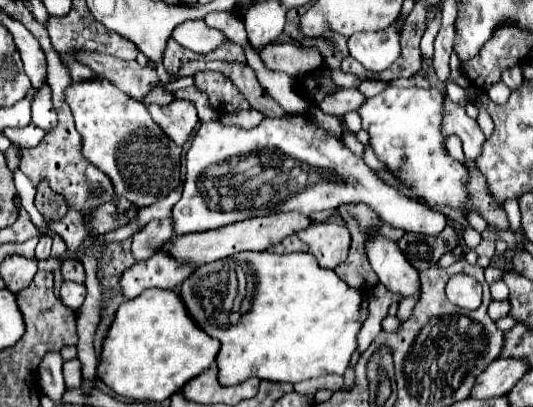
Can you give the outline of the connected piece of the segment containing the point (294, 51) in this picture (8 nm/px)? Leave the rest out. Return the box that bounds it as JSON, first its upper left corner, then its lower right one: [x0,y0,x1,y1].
[259,42,323,76]

